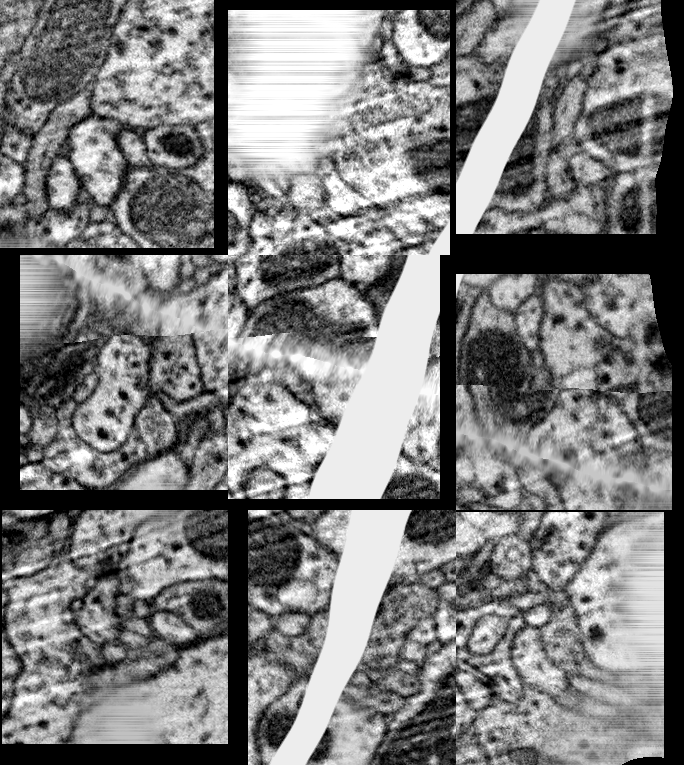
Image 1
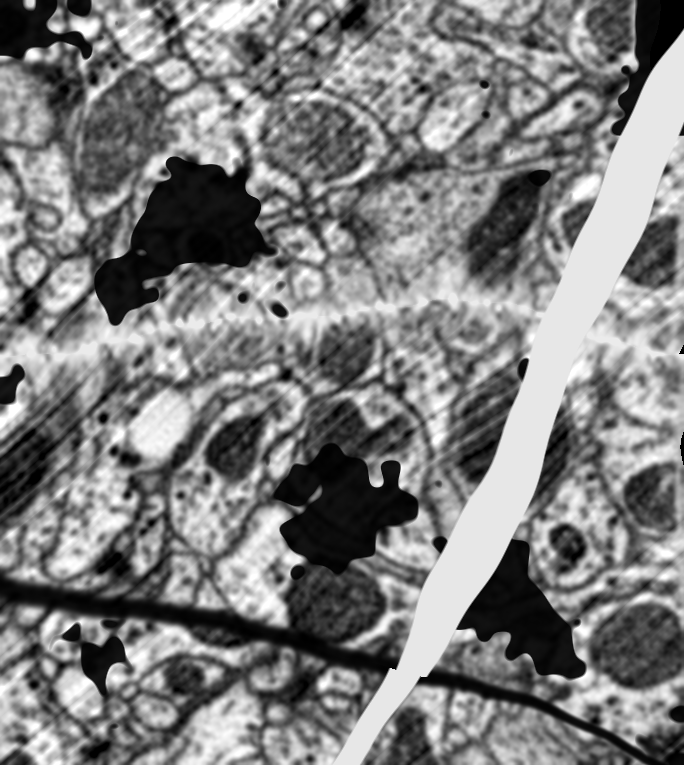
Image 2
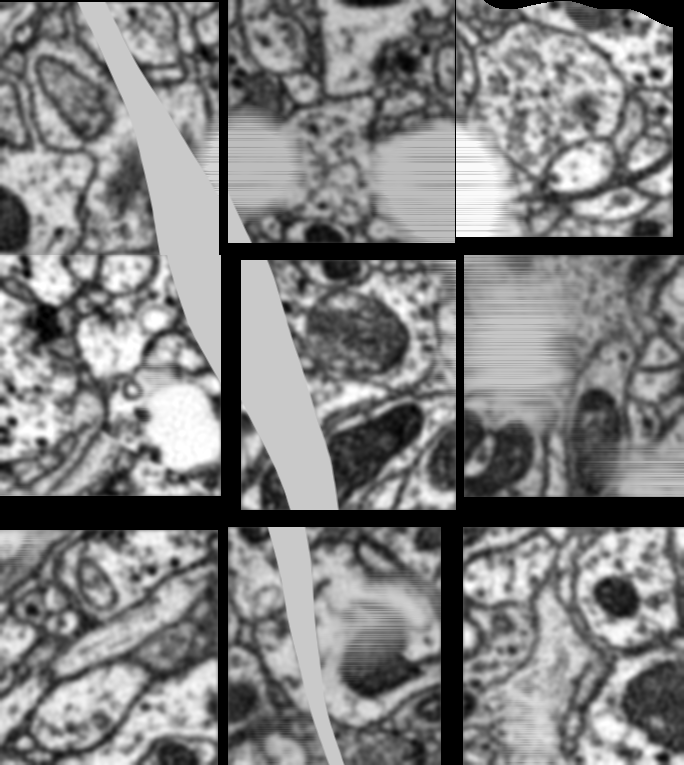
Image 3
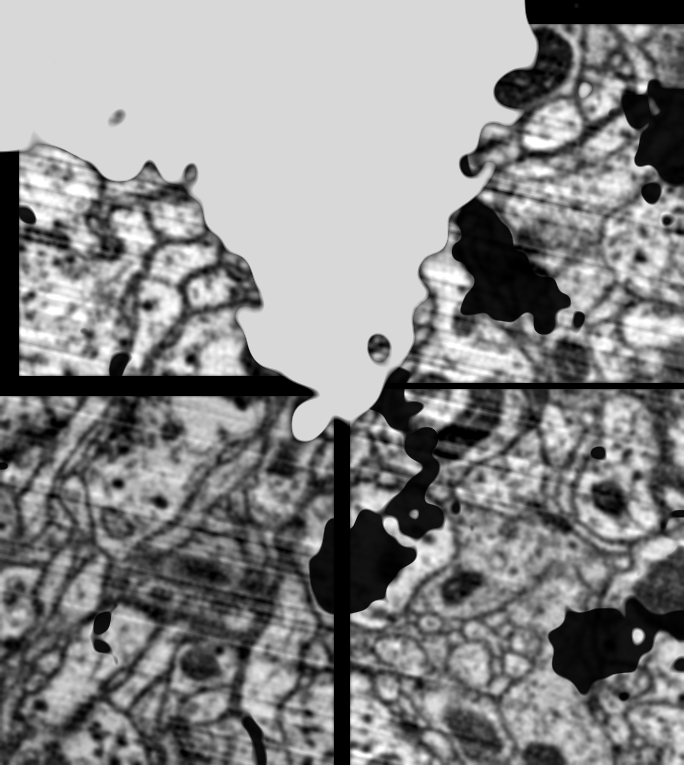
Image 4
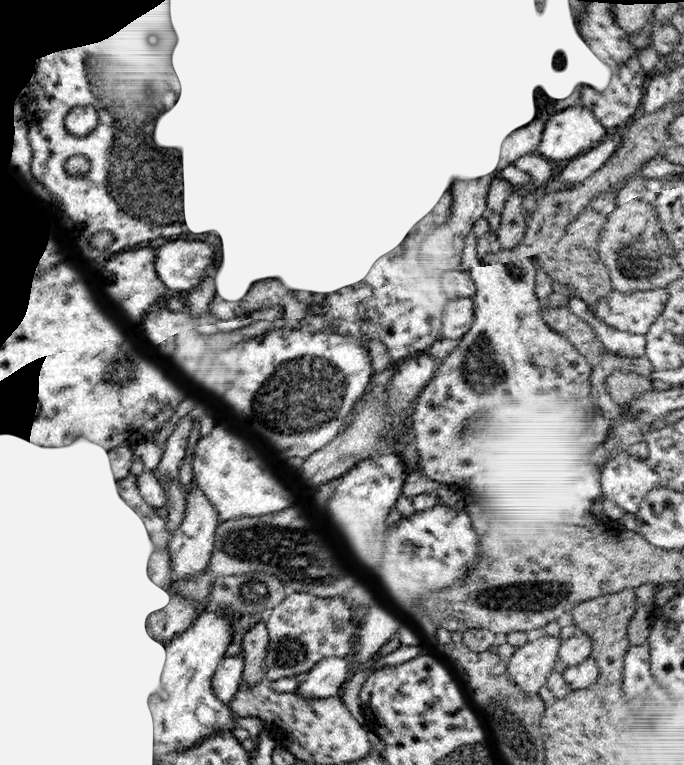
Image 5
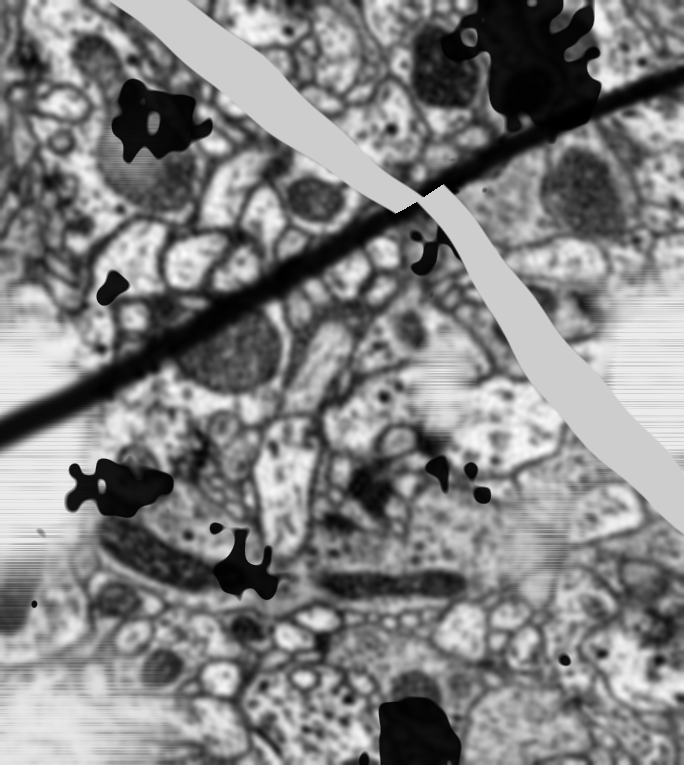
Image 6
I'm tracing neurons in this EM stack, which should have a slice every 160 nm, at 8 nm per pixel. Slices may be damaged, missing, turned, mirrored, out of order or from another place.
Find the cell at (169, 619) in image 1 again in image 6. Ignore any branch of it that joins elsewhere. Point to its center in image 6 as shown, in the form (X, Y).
(221, 679)

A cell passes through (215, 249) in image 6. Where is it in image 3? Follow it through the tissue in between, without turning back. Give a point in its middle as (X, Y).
(125, 270)

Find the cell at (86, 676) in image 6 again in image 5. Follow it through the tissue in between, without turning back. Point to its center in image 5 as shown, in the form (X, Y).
(226, 680)

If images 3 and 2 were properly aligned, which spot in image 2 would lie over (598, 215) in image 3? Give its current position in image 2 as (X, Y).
(478, 172)

